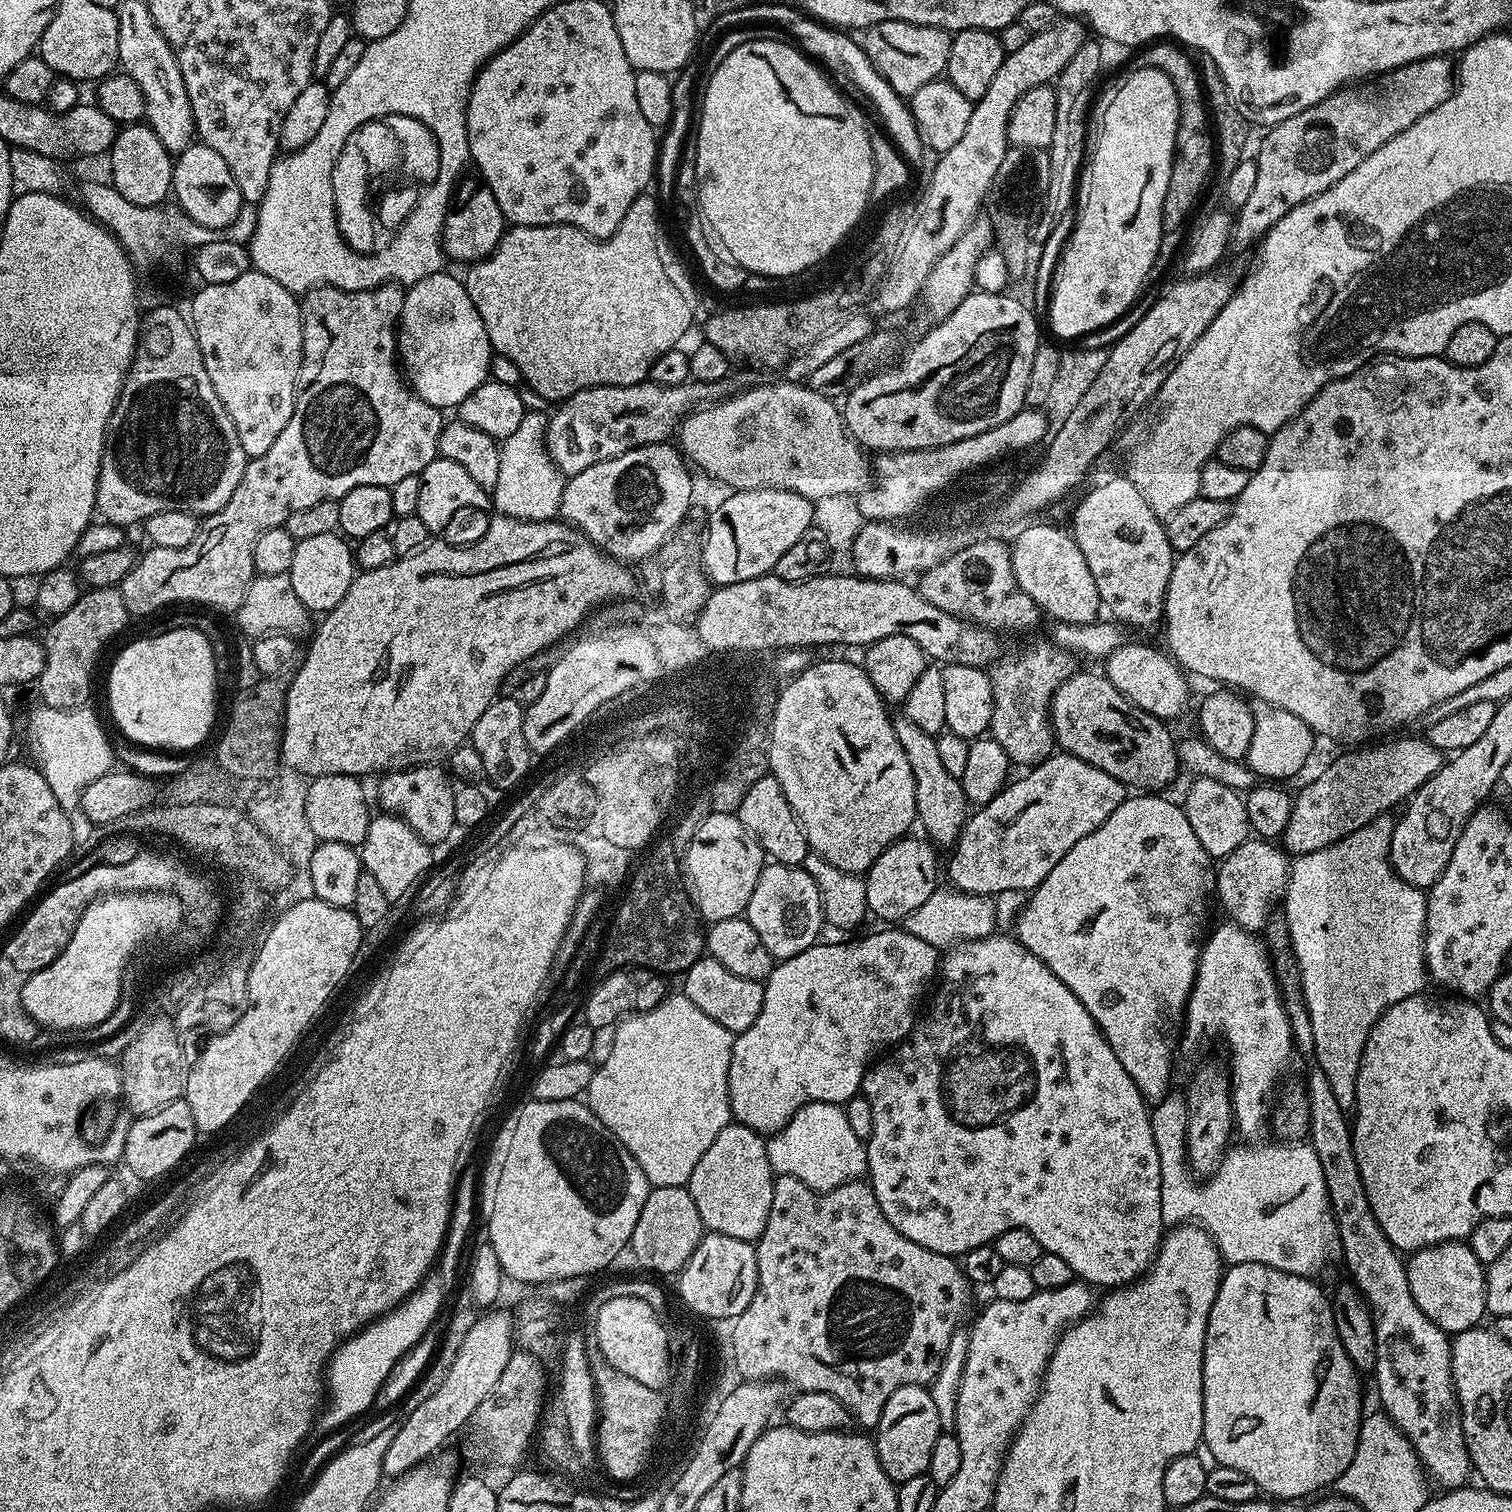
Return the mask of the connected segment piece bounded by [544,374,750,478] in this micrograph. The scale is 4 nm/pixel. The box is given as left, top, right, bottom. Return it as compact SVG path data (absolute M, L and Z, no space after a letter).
M730 374L724 380L709 384L689 382L682 386L658 386L641 382L630 386L587 388L574 393L557 407L560 409L556 413L548 416L544 445L554 466L567 478L586 470L586 466L594 466L594 462L606 462L635 448L671 441L684 417L709 402L735 396L749 384L746 377Z

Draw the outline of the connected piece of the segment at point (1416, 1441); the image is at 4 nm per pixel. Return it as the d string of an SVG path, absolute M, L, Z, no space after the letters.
M1311 1069L1311 1074L1304 1090L1308 1101L1308 1142L1318 1154L1322 1165L1322 1174L1326 1181L1328 1203L1332 1208L1332 1216L1336 1221L1336 1235L1340 1246L1340 1256L1348 1267L1351 1283L1364 1295L1370 1306L1370 1314L1374 1322L1374 1342L1376 1343L1376 1392L1380 1395L1379 1407L1398 1426L1398 1430L1414 1446L1420 1464L1433 1485L1437 1489L1451 1490L1463 1488L1469 1483L1468 1475L1473 1475L1472 1459L1466 1450L1466 1438L1460 1425L1460 1403L1456 1397L1456 1387L1452 1381L1452 1340L1449 1333L1443 1332L1422 1310L1418 1310L1418 1302L1410 1294L1408 1269L1403 1255L1386 1238L1378 1218L1369 1204L1365 1194L1364 1183L1360 1179L1360 1168L1357 1166L1355 1148L1352 1145L1351 1125L1346 1122L1345 1109L1335 1101L1330 1082L1321 1070Z

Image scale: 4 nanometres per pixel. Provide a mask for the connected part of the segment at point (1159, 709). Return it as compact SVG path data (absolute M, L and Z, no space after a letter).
M1126 642L1104 657L1102 672L1131 704L1146 710L1146 714L1154 714L1162 721L1172 722L1175 716L1183 714L1188 704L1189 677L1167 651L1157 648Z

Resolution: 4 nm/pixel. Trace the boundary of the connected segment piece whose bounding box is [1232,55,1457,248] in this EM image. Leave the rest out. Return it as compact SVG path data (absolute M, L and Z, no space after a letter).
M1447 55L1431 56L1425 60L1419 60L1413 64L1407 64L1404 68L1397 68L1395 72L1387 77L1388 80L1377 92L1348 92L1341 90L1333 95L1327 96L1320 104L1313 108L1302 110L1302 114L1294 114L1294 118L1286 118L1282 122L1271 125L1268 132L1260 140L1260 149L1254 153L1254 159L1258 168L1258 178L1255 180L1254 190L1246 203L1238 208L1234 216L1232 226L1232 244L1235 247L1248 248L1257 245L1263 236L1282 219L1287 212L1294 210L1307 200L1313 200L1318 194L1330 190L1334 182L1342 182L1354 166L1366 162L1374 150L1378 150L1390 138L1402 134L1418 118L1430 114L1456 87L1457 73Z

